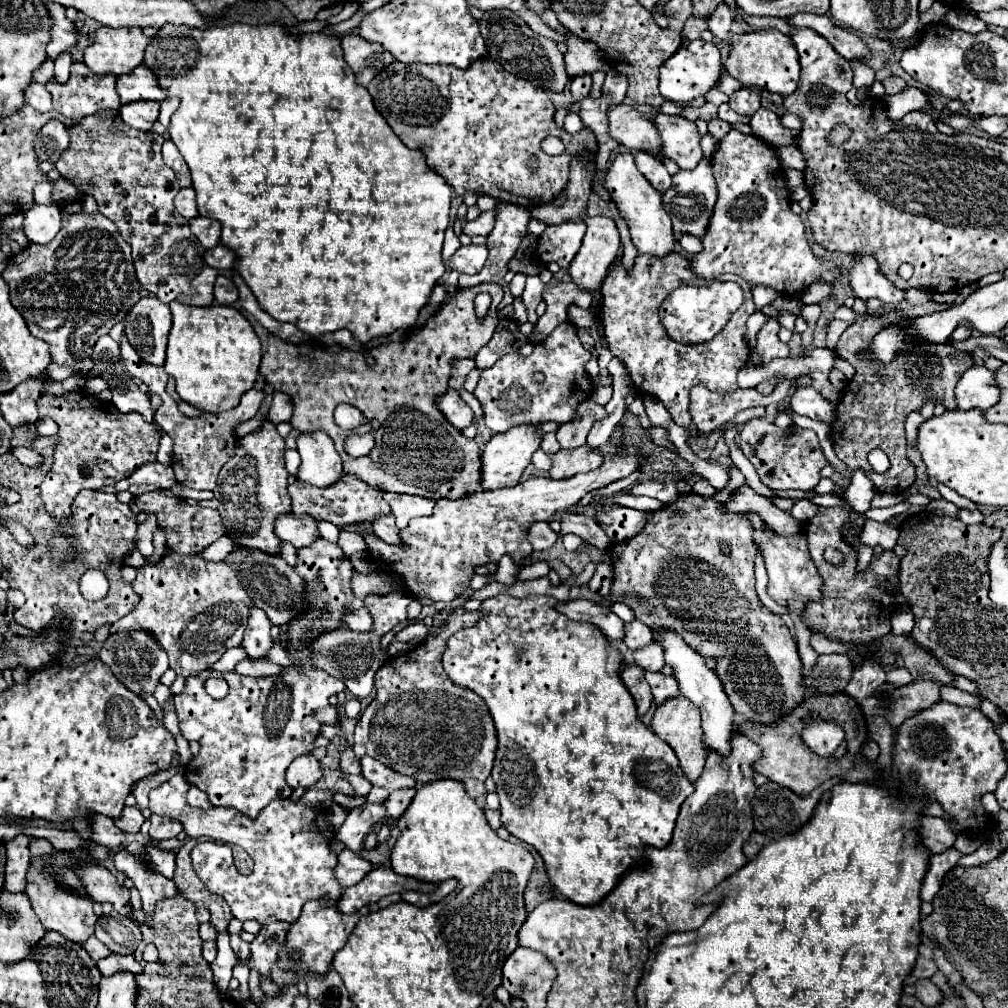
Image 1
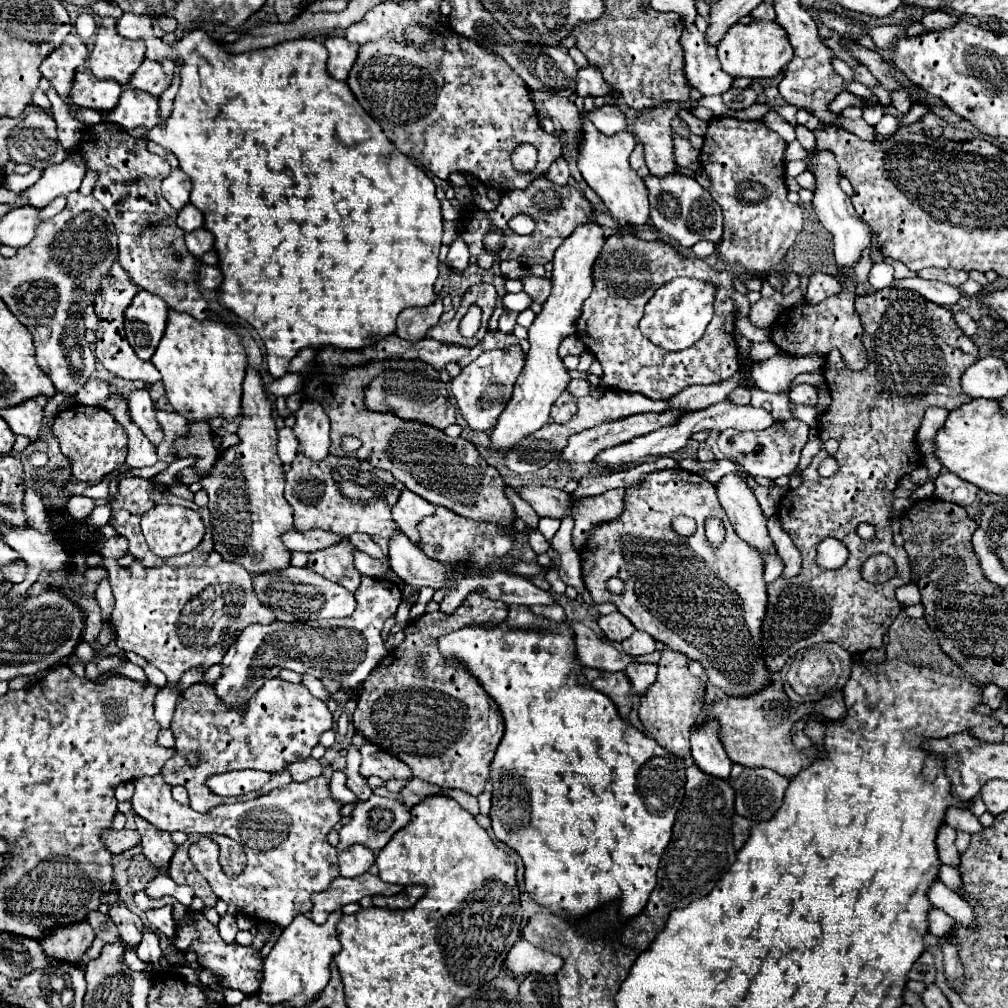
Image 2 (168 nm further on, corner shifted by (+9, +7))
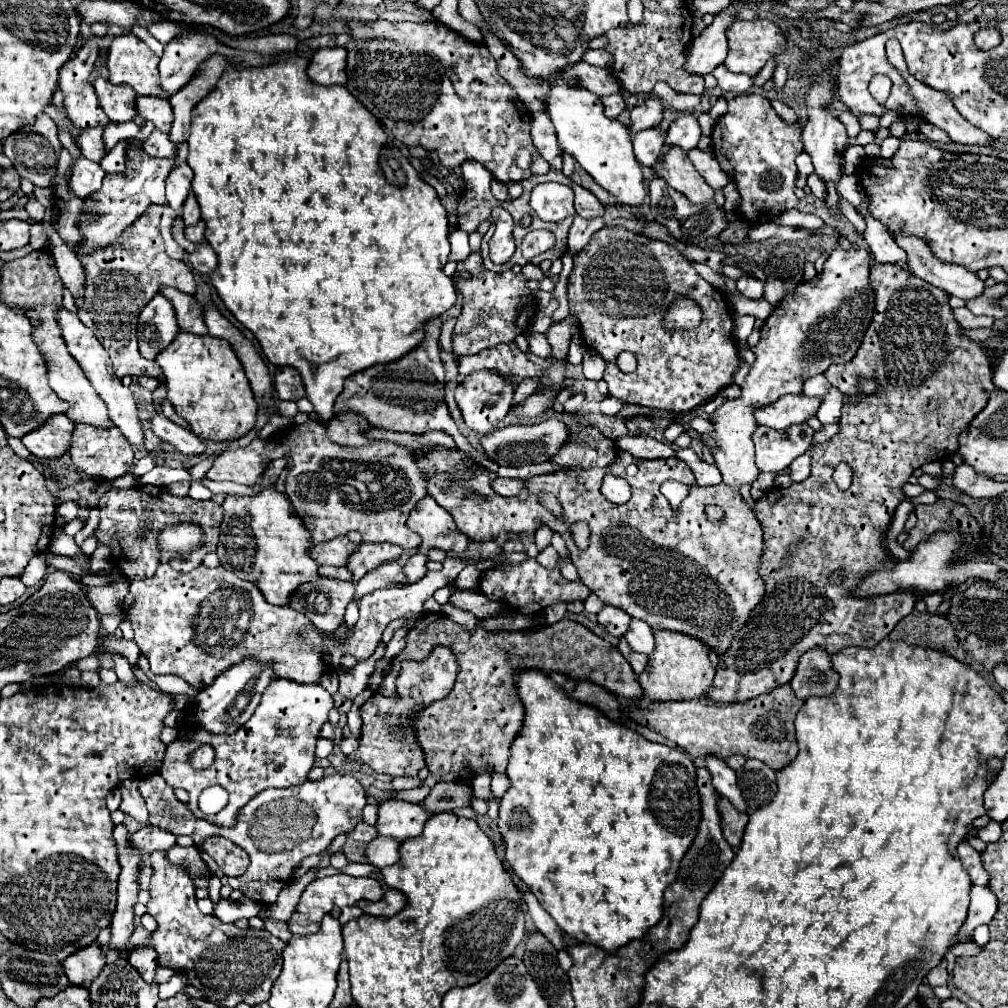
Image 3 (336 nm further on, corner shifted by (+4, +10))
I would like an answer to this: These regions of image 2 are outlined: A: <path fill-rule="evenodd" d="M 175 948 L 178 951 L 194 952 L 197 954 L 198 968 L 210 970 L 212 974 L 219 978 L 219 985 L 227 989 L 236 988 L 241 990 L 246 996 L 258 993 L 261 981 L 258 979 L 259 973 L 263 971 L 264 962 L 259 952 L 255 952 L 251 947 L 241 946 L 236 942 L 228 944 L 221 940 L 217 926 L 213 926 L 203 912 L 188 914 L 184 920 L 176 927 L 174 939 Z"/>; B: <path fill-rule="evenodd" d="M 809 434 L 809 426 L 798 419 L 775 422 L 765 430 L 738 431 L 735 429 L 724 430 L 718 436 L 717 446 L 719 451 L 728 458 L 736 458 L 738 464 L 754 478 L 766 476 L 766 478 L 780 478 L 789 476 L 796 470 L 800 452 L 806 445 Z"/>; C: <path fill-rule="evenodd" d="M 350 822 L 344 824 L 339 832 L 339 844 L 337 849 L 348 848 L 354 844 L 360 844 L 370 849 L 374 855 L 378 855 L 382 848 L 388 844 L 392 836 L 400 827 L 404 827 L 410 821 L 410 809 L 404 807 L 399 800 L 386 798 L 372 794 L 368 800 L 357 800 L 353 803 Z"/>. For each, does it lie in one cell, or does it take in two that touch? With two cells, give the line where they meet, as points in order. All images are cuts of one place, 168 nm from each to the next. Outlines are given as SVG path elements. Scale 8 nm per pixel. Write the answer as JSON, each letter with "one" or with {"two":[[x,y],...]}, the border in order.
{"A":"one","B":"one","C":"one"}

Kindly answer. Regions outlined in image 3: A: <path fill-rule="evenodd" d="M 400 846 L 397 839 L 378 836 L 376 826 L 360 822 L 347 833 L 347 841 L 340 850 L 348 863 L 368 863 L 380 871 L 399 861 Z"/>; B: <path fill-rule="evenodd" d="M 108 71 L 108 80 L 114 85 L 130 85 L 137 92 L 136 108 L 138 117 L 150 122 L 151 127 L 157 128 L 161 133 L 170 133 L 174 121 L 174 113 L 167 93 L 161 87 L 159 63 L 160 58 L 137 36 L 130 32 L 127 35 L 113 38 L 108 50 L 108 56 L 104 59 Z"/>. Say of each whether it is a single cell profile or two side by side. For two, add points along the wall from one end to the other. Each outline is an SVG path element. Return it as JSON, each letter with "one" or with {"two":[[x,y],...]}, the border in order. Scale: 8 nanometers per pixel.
{"A":{"two":[[377,836],[368,843],[364,850],[364,856],[368,862]]},"B":{"two":[[138,96],[160,96],[167,100]]}}

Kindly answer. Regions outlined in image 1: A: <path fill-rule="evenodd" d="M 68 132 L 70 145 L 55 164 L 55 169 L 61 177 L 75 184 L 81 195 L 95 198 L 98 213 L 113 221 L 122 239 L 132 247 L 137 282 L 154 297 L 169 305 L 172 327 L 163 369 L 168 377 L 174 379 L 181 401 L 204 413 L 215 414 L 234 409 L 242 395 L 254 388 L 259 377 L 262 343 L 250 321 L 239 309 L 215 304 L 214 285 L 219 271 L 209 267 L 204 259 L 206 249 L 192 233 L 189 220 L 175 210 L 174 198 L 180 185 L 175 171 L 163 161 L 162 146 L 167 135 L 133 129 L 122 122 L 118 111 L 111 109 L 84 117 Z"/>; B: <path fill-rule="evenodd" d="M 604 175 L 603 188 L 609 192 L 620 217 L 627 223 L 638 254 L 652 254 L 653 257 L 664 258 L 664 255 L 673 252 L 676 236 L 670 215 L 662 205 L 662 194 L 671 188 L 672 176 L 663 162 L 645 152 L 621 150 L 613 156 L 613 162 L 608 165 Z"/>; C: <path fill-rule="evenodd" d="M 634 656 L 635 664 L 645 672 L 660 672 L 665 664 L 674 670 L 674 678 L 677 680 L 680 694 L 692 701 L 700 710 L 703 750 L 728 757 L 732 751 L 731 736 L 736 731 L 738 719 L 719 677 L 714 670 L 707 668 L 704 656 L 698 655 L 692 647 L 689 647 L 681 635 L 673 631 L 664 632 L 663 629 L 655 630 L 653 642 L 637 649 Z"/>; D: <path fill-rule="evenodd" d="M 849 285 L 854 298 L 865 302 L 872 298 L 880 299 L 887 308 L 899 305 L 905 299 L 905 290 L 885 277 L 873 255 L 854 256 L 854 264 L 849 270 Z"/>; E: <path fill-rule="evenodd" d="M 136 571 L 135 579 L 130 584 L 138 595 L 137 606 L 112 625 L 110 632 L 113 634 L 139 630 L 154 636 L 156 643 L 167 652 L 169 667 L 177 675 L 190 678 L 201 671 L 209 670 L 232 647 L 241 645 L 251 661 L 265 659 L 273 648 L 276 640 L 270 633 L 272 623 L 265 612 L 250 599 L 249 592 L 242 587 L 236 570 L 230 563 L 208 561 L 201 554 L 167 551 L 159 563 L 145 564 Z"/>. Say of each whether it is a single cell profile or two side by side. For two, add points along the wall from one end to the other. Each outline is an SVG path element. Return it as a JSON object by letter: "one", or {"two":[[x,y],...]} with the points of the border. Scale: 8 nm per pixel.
{"A":{"two":[[167,303],[172,300],[178,300],[197,306],[215,304]]},"B":{"two":[[634,153],[633,160],[636,168],[661,194]]},"C":{"two":[[653,640],[656,640],[661,646],[666,663]]},"D":"one","E":{"two":[[254,606],[249,610],[241,644]]}}

